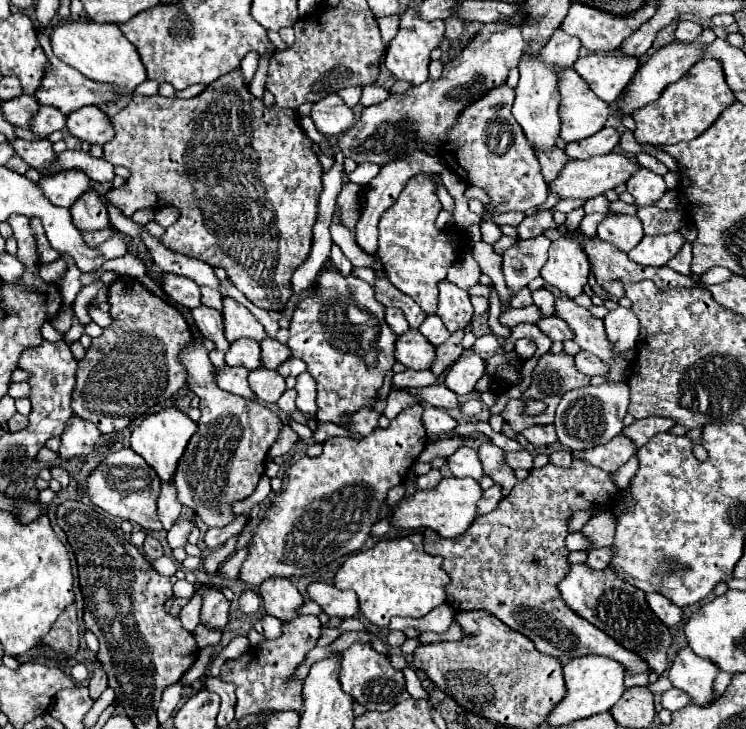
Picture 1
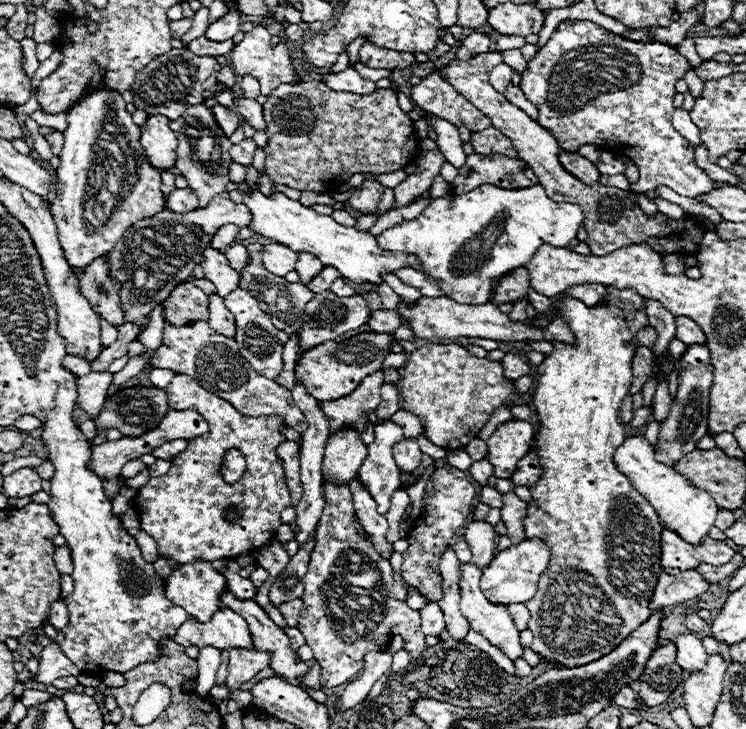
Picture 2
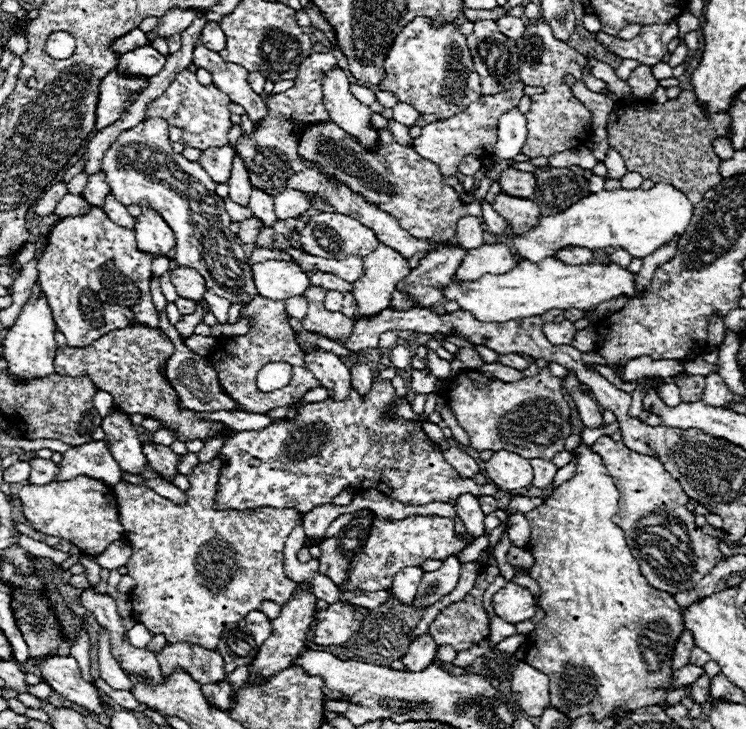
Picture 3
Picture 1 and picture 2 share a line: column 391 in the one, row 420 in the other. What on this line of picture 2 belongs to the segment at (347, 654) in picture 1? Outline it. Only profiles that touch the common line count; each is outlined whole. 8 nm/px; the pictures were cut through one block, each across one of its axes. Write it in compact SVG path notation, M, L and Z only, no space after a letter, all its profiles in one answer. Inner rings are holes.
M690 346L682 354L682 370L680 370L680 386L672 402L670 416L660 424L658 442L654 444L656 460L674 468L680 458L696 450L696 444L702 436L708 434L708 404L710 404L710 386L712 386L712 364L710 352L706 346Z

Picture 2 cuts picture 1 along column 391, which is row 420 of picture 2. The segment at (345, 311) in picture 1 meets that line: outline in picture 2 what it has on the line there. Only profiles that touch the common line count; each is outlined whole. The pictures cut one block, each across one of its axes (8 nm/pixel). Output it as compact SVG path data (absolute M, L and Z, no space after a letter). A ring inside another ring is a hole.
M378 370L366 376L354 392L338 400L324 400L318 402L322 412L330 422L330 436L342 428L354 428L360 434L366 430L368 410L376 410L380 402L380 388L384 382L384 372Z

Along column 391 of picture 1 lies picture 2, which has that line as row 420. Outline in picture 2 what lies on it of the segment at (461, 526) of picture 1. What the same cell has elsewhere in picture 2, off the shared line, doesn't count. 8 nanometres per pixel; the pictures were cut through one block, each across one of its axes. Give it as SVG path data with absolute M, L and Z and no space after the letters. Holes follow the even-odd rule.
M508 420L496 428L488 442L488 462L494 466L496 478L510 478L516 470L518 460L522 460L532 448L534 428L524 420Z

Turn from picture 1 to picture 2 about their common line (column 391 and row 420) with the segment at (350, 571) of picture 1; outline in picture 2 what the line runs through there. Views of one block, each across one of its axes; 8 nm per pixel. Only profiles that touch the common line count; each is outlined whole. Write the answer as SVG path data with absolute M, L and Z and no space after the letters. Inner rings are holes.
M612 286L608 288L608 304L596 306L596 308L588 308L586 304L582 304L576 298L570 296L558 296L558 314L556 316L564 316L568 320L568 326L574 330L574 334L578 336L576 346L562 346L560 342L554 342L554 352L548 354L544 358L544 362L536 368L536 388L534 388L534 406L540 418L540 430L534 438L534 446L540 454L540 462L542 462L542 478L530 488L532 500L528 502L528 516L524 520L524 532L526 538L540 538L548 550L550 550L550 562L548 568L544 570L540 582L538 582L538 592L532 600L526 602L526 608L530 610L530 622L528 622L528 630L534 632L534 642L532 642L532 650L544 658L544 660L552 660L564 668L576 668L576 666L584 666L590 664L606 654L610 654L610 650L614 650L618 644L622 644L622 640L626 640L638 626L642 626L644 622L648 622L648 618L652 616L652 610L648 608L648 600L652 598L654 586L658 582L658 576L662 572L662 564L660 564L660 532L662 532L662 522L656 514L656 510L650 506L650 502L630 484L630 480L616 470L614 466L614 450L624 442L626 434L624 434L624 424L618 422L620 416L620 404L622 400L630 394L630 382L632 382L632 358L634 358L634 346L626 346L624 342L632 340L634 332L638 332L642 326L648 326L648 320L642 312L642 296L636 290L616 290Z

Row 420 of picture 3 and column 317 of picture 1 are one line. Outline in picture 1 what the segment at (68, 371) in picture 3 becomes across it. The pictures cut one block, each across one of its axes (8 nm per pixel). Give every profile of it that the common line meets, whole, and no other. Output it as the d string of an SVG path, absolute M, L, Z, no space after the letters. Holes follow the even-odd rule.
M234 70L222 78L218 78L212 86L208 86L202 94L198 94L196 98L190 100L182 100L182 98L164 98L160 94L154 96L132 96L130 104L120 110L116 116L110 118L112 126L114 126L114 138L110 142L104 144L104 160L108 160L114 166L124 166L132 172L132 176L126 180L124 186L120 188L110 188L104 194L104 200L108 204L112 204L114 208L118 208L125 216L131 218L132 215L144 208L160 208L164 204L172 204L180 210L180 218L176 224L172 224L166 234L162 236L162 242L174 250L180 252L184 256L196 258L206 262L212 268L224 268L228 274L228 280L258 308L268 310L268 312L280 312L282 304L288 302L288 298L292 296L292 288L290 288L290 278L294 274L294 270L300 266L300 262L306 260L310 246L312 246L312 226L316 222L318 216L318 196L322 192L322 166L318 162L318 156L312 150L312 140L306 138L306 134L302 132L302 128L296 124L294 120L294 110L288 108L266 108L262 104L262 100L254 98L248 92L248 86L242 82L242 74L240 70Z

